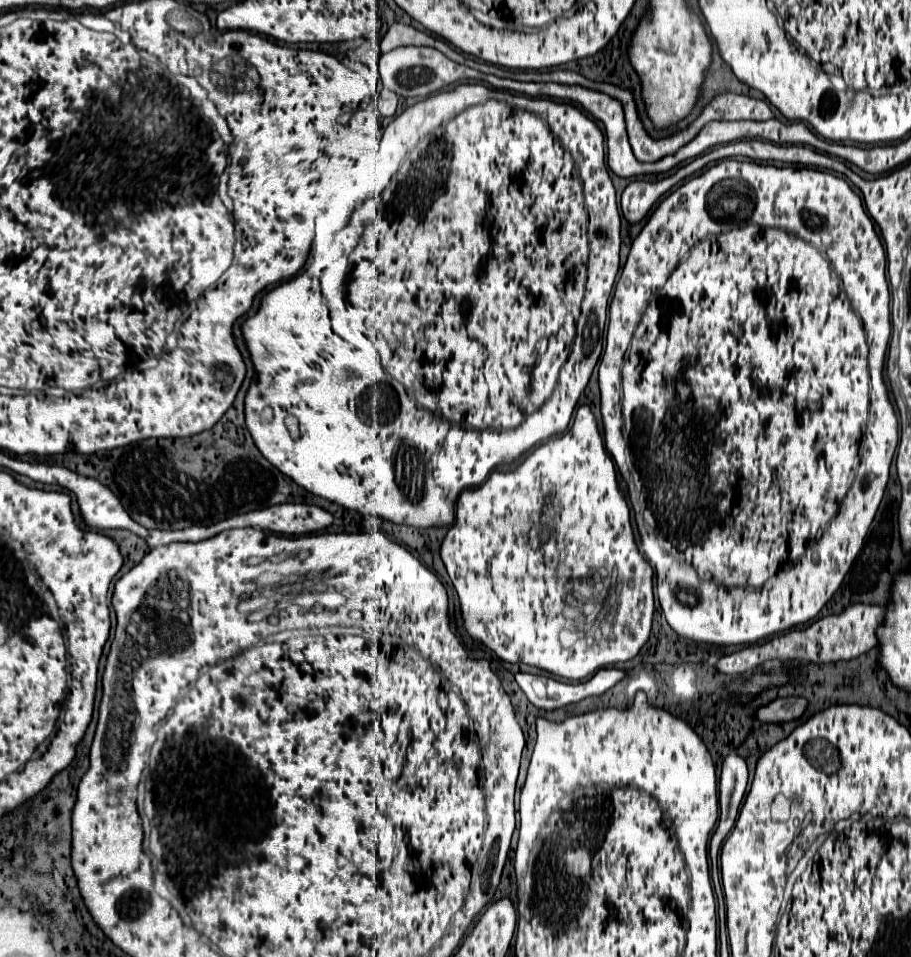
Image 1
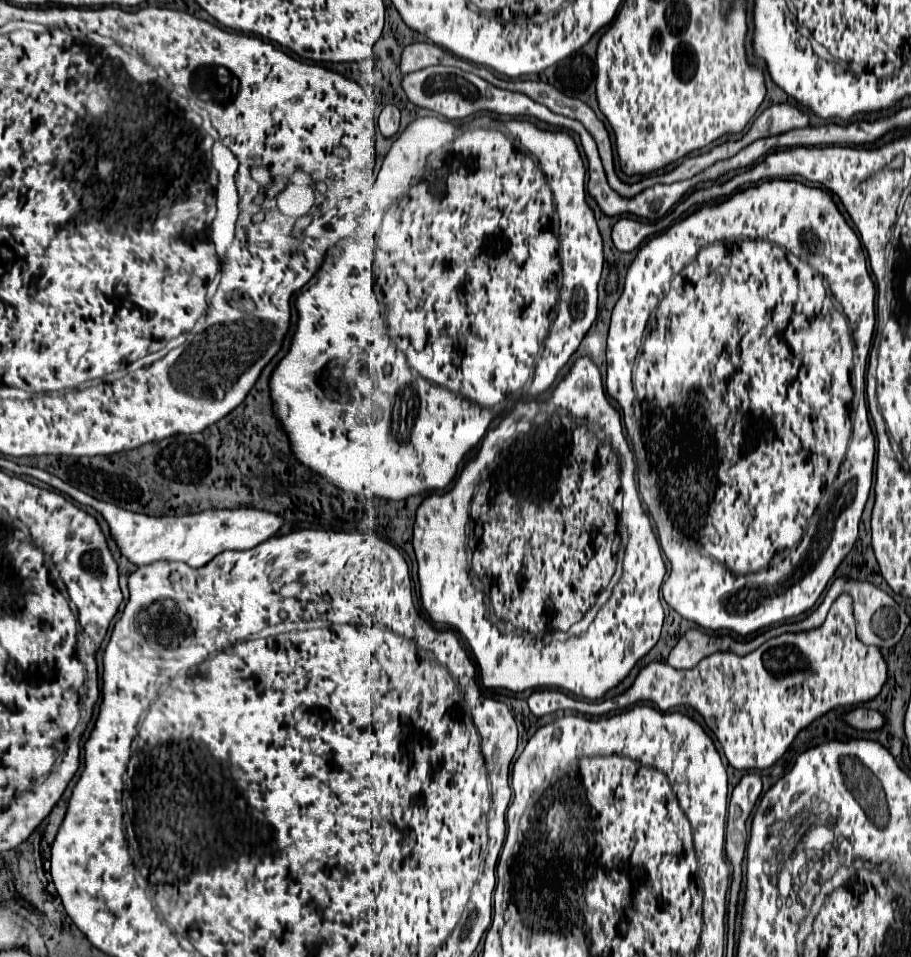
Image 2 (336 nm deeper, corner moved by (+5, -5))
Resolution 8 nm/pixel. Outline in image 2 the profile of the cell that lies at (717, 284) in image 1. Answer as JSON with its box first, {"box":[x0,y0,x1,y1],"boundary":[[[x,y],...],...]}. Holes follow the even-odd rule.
{"box":[605,180,876,638],"boundary":[[[766,180],[760,186],[738,190],[722,202],[704,204],[690,216],[670,226],[664,234],[650,238],[632,260],[626,272],[622,296],[612,310],[606,348],[605,388],[624,414],[626,432],[623,424],[622,432],[630,450],[634,452],[640,498],[656,524],[662,552],[670,564],[668,578],[664,580],[660,592],[668,606],[684,620],[690,620],[706,630],[716,632],[722,628],[746,638],[762,628],[798,618],[816,604],[840,562],[854,548],[862,510],[873,484],[876,456],[876,436],[868,422],[865,392],[865,367],[876,322],[876,294],[862,244],[856,232],[844,220],[832,194],[824,188],[804,186],[802,182],[794,180]],[[832,298],[838,298],[842,312],[834,306]],[[826,490],[836,490],[830,494],[830,508],[822,508],[826,504],[822,502]]]}

